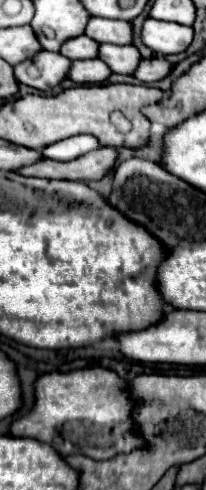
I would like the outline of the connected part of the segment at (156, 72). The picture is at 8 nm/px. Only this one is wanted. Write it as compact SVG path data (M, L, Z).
M152 58L152 60L142 60L138 70L134 72L134 78L138 78L140 82L146 84L154 84L166 76L170 76L174 64L170 64L166 58Z

